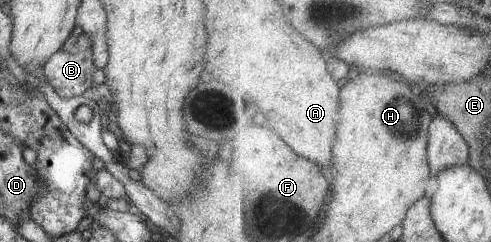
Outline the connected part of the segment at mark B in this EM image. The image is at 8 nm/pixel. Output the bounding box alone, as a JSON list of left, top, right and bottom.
[43,32,97,98]

